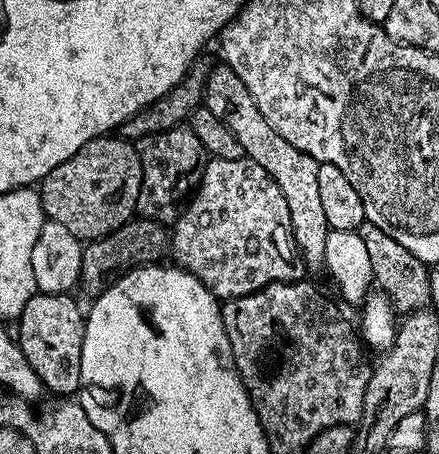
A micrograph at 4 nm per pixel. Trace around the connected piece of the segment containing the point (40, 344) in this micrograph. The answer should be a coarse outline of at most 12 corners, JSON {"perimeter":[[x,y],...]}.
{"perimeter":[[36,293],[17,343],[41,385],[80,391],[85,313]]}

